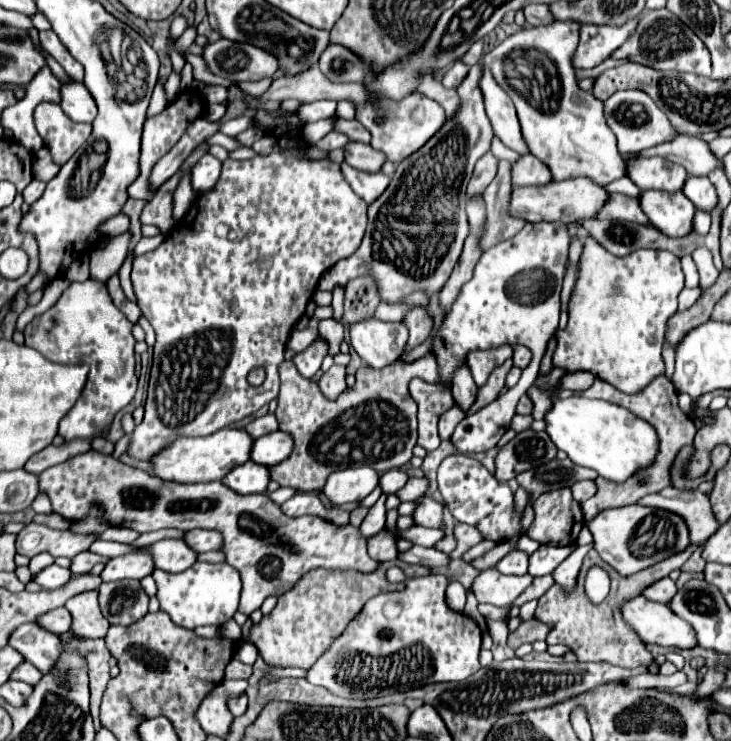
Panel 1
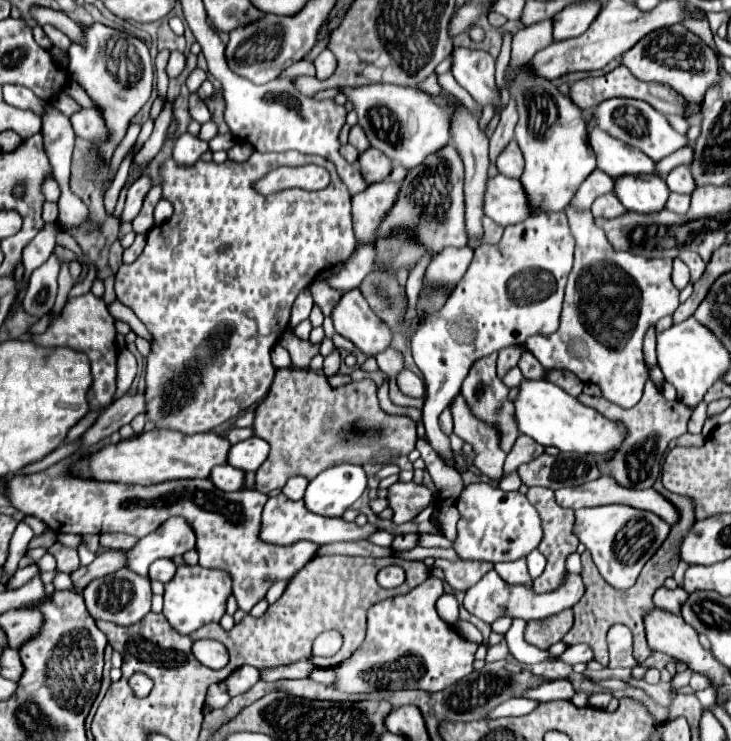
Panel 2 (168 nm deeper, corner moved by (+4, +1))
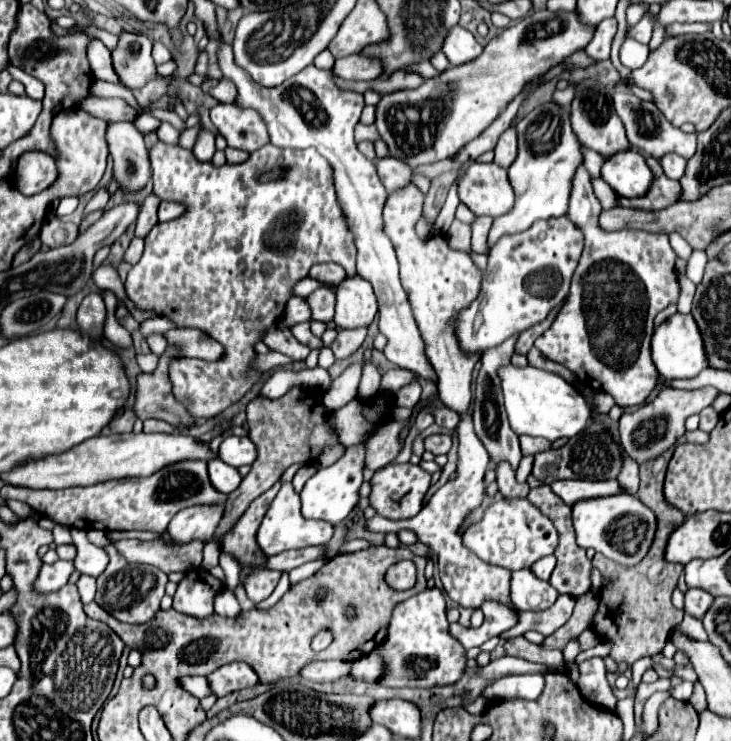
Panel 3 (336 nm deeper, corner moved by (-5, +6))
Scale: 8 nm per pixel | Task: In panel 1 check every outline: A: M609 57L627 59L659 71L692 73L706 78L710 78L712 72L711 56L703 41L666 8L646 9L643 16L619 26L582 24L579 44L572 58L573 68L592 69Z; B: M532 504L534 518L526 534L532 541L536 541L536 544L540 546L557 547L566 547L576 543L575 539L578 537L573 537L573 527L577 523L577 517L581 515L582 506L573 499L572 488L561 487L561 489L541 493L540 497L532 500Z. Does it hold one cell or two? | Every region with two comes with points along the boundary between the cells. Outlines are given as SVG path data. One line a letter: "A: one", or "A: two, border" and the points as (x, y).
A: two, border (642, 16), (637, 22), (633, 33), (611, 56)
B: one

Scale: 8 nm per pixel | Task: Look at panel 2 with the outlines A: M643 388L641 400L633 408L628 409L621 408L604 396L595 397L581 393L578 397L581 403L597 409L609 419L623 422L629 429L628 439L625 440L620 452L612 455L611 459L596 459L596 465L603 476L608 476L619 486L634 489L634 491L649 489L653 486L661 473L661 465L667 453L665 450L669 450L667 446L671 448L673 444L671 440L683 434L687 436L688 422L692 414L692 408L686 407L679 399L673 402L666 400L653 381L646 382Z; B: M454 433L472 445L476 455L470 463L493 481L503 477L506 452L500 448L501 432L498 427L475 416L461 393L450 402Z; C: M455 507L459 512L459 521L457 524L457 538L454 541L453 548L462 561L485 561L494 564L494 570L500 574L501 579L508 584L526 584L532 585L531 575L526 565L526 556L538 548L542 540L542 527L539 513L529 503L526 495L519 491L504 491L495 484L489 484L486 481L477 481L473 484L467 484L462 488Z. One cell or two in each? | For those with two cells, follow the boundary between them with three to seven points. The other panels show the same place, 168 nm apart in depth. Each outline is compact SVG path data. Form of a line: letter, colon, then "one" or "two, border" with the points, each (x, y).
A: one
B: one
C: two, border (524, 558), (499, 561), (494, 565)

